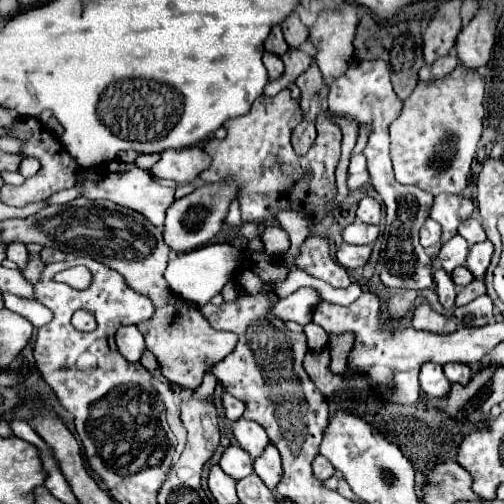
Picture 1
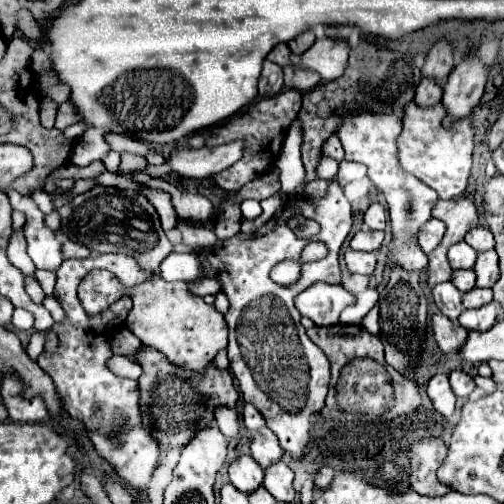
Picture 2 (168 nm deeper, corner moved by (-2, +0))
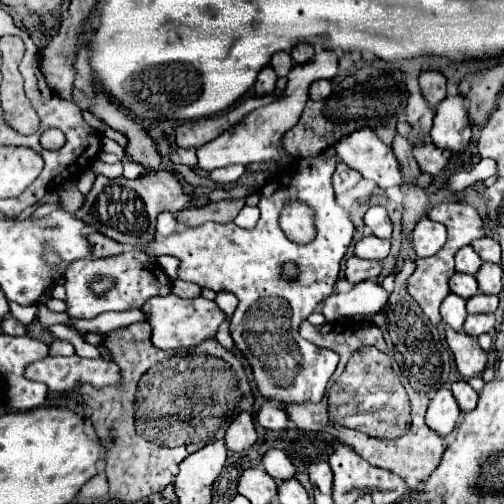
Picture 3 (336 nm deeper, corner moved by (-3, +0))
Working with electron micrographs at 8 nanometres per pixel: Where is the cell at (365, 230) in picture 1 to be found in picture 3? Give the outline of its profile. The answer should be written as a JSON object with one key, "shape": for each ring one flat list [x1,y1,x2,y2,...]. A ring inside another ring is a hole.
{"shape":[[363,237,361,241,357,241,355,245,355,255,361,259,375,259,375,261,383,261,389,255,389,247,391,243,379,237]]}

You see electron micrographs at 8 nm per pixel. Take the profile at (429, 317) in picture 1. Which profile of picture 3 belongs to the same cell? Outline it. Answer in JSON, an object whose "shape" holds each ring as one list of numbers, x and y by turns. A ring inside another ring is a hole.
{"shape":[[447,329,447,343,455,355,457,369,465,379,481,375,485,371,487,353,479,347,475,337,469,337,463,331]]}

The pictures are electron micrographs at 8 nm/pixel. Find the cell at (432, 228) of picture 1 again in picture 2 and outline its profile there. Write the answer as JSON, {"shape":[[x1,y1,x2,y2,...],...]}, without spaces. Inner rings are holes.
{"shape":[[430,219,430,221,422,227,422,231,420,231,420,235,418,235,418,243,420,243,422,251,424,251,424,253,430,253,432,249,436,249,436,245,438,245,438,243,442,241,442,237,444,237,444,231,446,231,446,227,444,227,442,221]]}

